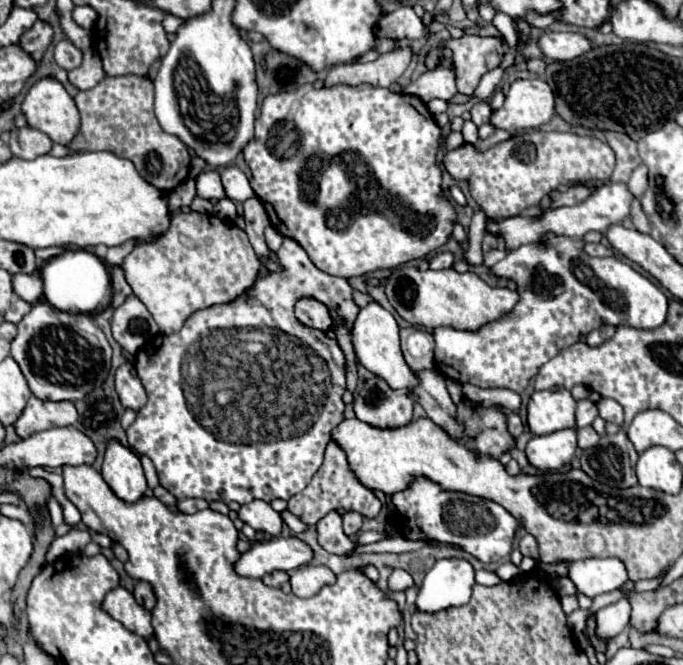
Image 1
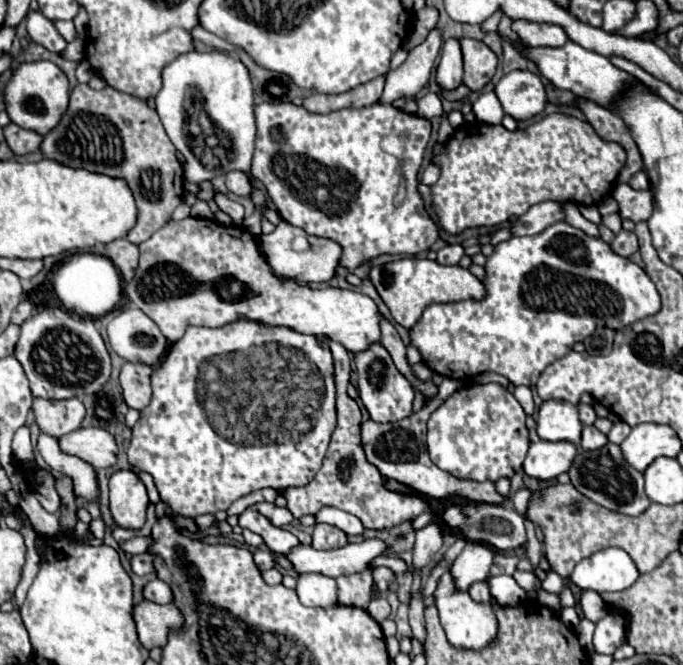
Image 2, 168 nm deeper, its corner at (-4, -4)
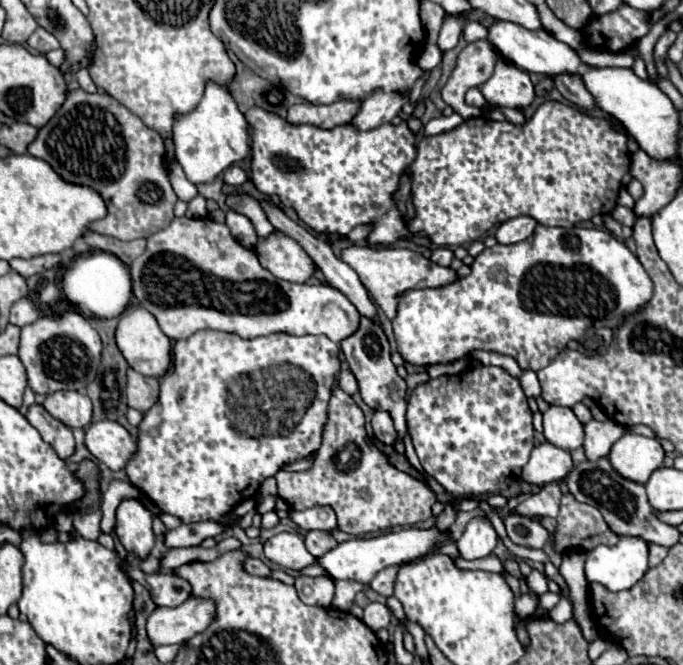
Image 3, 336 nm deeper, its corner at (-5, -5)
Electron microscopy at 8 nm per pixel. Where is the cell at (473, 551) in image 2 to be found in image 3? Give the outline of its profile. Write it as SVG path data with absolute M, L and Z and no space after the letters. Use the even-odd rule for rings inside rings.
M474 516L462 534L462 538L456 542L460 556L464 560L476 560L492 554L494 546L498 542L498 534L490 520L486 516Z

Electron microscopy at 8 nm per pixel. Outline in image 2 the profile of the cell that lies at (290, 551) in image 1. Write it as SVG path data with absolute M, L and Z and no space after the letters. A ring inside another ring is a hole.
M377 539L363 543L349 543L331 551L317 551L311 545L297 545L285 557L291 561L295 573L321 573L329 577L363 571L367 563L385 553L385 545Z

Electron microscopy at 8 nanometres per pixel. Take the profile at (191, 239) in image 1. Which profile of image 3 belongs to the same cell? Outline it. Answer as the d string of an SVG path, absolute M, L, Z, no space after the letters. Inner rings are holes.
M174 218L168 228L148 238L144 254L130 264L130 274L136 300L154 314L170 340L210 328L234 332L240 338L286 332L324 334L332 342L342 342L356 332L360 320L356 306L334 286L294 284L268 274L256 254L232 238L226 224L210 218Z

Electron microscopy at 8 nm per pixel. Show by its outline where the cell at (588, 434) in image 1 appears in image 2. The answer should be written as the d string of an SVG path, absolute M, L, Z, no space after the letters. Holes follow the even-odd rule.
M593 425L591 427L583 427L583 441L581 441L581 447L585 451L593 451L593 449L601 449L603 445L607 443L607 437L597 431Z

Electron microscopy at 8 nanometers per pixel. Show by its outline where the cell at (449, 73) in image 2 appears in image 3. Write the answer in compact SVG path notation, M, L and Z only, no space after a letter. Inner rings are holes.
M448 14L442 22L442 30L438 36L438 46L442 52L452 50L458 40L460 40L460 32L464 28L464 14Z

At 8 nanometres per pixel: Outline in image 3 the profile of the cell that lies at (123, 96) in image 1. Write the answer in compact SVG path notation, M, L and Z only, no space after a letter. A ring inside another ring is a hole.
M82 88L70 92L60 110L38 130L38 136L28 146L28 152L46 160L66 182L88 186L104 198L108 214L106 218L88 224L88 230L92 232L108 234L118 240L148 238L154 232L164 230L174 220L174 204L178 198L172 190L168 170L164 166L164 140L154 130L148 130L148 126L144 126L136 114L132 114L126 106L108 94L88 94Z

